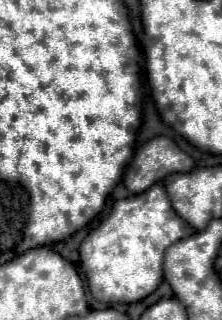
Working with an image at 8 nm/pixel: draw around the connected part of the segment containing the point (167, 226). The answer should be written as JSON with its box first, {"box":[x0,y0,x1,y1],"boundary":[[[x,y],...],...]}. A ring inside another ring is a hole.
{"box":[80,184,192,304],"boundary":[[[154,184],[142,194],[118,200],[112,206],[110,216],[80,244],[80,264],[92,296],[108,304],[140,302],[162,282],[164,250],[170,244],[188,238],[192,232],[192,226],[174,212],[164,186],[160,184]]]}

